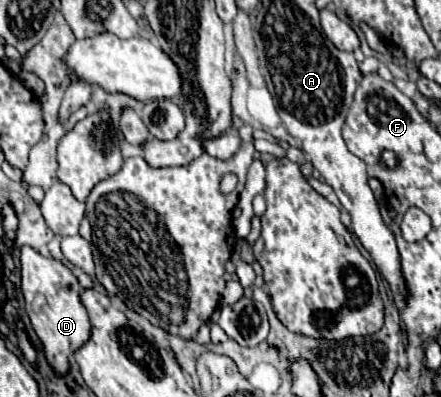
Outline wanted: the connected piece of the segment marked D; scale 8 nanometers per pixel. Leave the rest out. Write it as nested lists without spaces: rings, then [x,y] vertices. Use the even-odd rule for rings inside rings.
[[[32,247],[20,249],[20,263],[22,263],[22,293],[26,297],[26,311],[32,321],[32,327],[40,341],[44,343],[46,359],[54,367],[58,375],[64,375],[68,371],[68,355],[74,353],[84,341],[90,337],[90,321],[86,315],[84,305],[80,303],[80,283],[74,277],[74,273],[58,259],[44,257]],[[42,295],[44,303],[34,309],[36,297]]]

